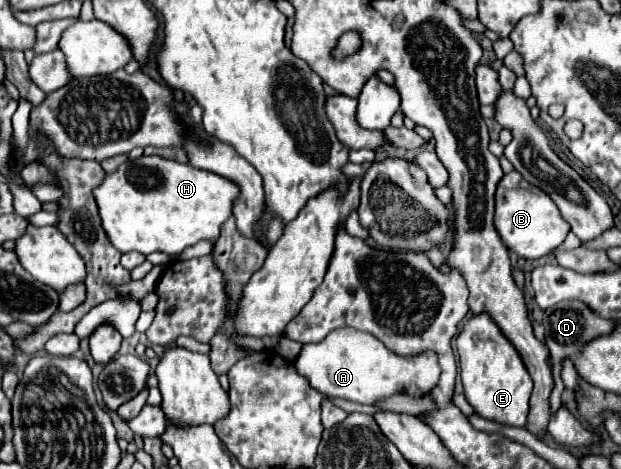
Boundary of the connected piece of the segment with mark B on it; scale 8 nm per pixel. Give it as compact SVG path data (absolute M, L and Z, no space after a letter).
M516 170L504 174L504 178L496 188L494 226L502 242L508 246L508 250L526 260L538 260L554 252L554 248L558 248L564 242L566 234L570 232L568 222L560 216L560 210L554 206L554 202L544 190L538 190L536 186L528 186L528 188L518 186Z

